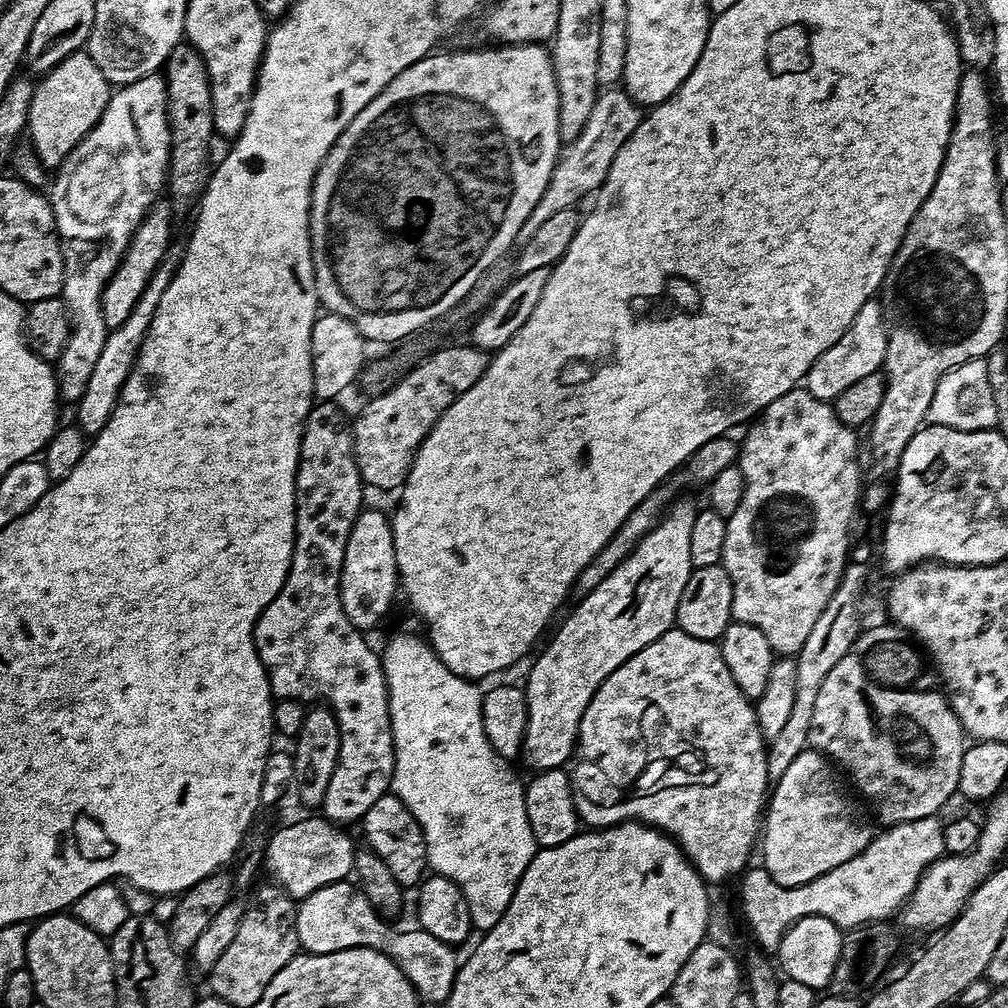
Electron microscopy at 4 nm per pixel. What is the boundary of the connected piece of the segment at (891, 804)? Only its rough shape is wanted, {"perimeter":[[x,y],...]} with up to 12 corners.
{"perimeter":[[826,674],[808,748],[884,826],[960,787],[964,727],[939,691]]}

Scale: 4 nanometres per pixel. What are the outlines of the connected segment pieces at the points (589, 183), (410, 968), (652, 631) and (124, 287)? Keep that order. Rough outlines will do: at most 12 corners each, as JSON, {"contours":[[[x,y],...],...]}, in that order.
{"contours":[[[623,87],[597,95],[563,145],[520,227],[528,239],[558,210],[599,192],[641,105]],[[353,881],[299,901],[305,953],[372,948],[423,1001],[452,992],[457,952],[423,929],[392,930]],[[677,499],[579,597],[522,688],[522,760],[573,759],[600,683],[675,625],[697,505]],[[153,204],[104,287],[102,318],[122,326],[170,247],[173,209]]]}

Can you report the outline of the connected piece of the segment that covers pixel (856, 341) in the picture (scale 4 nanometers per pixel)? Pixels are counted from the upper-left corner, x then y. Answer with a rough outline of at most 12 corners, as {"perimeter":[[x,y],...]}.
{"perimeter":[[875,299],[802,381],[835,401],[883,369],[888,329]]}

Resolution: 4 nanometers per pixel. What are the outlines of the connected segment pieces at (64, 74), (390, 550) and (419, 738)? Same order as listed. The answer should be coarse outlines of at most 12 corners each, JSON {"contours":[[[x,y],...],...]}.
{"contours":[[[87,51],[33,87],[30,147],[56,170],[108,105]],[[361,511],[340,571],[346,618],[371,633],[398,596],[389,517]],[[431,643],[382,648],[390,792],[473,929],[538,851],[481,689]]]}

